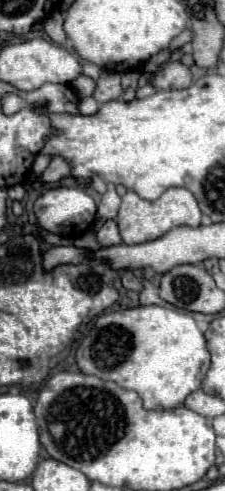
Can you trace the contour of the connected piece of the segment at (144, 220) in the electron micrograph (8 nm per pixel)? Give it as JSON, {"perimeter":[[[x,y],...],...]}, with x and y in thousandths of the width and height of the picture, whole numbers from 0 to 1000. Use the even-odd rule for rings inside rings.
{"perimeter":[[[742,383],[689,411],[636,407],[591,387],[573,387],[538,403],[538,424],[511,452],[529,460],[529,473],[556,497],[636,497],[636,493],[716,485],[724,477],[742,477],[760,464],[787,464],[787,460],[867,464],[893,456],[893,440],[902,436],[867,411],[867,399],[831,383]]]}

